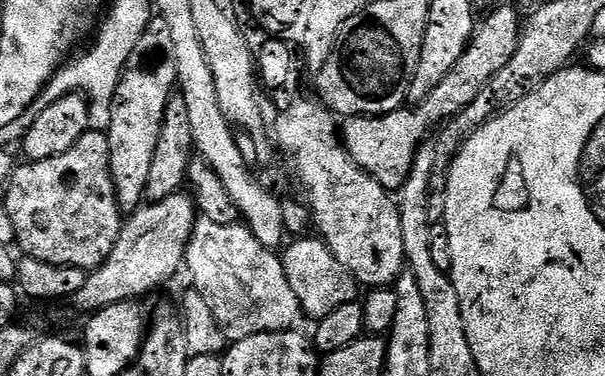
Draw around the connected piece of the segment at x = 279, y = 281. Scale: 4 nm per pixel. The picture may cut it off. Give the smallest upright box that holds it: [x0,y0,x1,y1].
[186,217,302,343]

